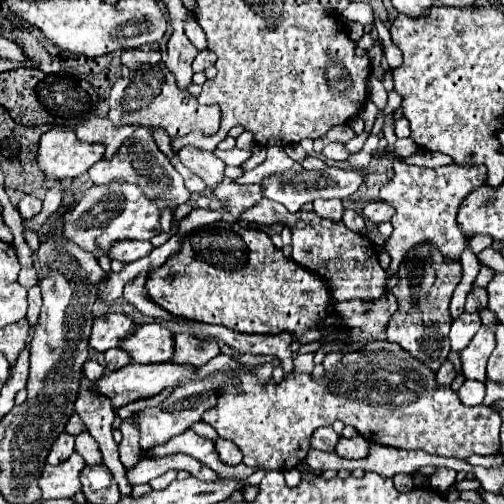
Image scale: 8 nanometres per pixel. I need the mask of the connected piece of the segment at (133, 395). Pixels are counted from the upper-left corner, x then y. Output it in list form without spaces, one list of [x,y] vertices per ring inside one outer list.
[[[128,364],[116,372],[108,372],[104,374],[98,382],[96,382],[96,390],[104,396],[108,396],[112,400],[112,404],[116,408],[134,402],[138,398],[150,398],[154,394],[158,394],[162,388],[168,388],[168,382],[174,384],[186,384],[194,380],[194,368],[190,366],[178,366],[178,364]]]

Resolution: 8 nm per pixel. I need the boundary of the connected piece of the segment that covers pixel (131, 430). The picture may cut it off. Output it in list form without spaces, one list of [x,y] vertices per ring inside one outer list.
[[[134,414],[122,420],[120,424],[122,442],[118,444],[120,450],[120,462],[130,468],[140,460],[140,446],[138,446],[138,426],[134,426]]]

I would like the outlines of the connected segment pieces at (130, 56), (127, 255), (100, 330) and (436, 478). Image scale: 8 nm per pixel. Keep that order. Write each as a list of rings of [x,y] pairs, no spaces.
[[[136,48],[136,50],[124,50],[122,52],[122,64],[126,64],[130,70],[138,70],[144,64],[156,66],[160,60],[162,60],[160,50],[140,50],[140,48]]]
[[[118,242],[116,246],[110,248],[110,258],[120,260],[124,264],[140,260],[142,256],[148,256],[152,252],[152,244],[150,242]]]
[[[104,314],[94,318],[90,332],[90,346],[98,352],[116,348],[120,338],[134,330],[134,322],[126,314]]]
[[[438,466],[436,472],[430,478],[430,486],[440,490],[440,492],[446,492],[446,488],[452,486],[454,482],[456,482],[456,470],[450,470],[450,468],[444,468],[444,466]]]

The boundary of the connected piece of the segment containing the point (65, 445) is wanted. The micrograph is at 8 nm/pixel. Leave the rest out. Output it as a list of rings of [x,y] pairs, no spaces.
[[[60,434],[46,458],[48,464],[58,464],[58,462],[64,462],[66,458],[70,458],[70,454],[74,452],[74,436],[70,434]]]

